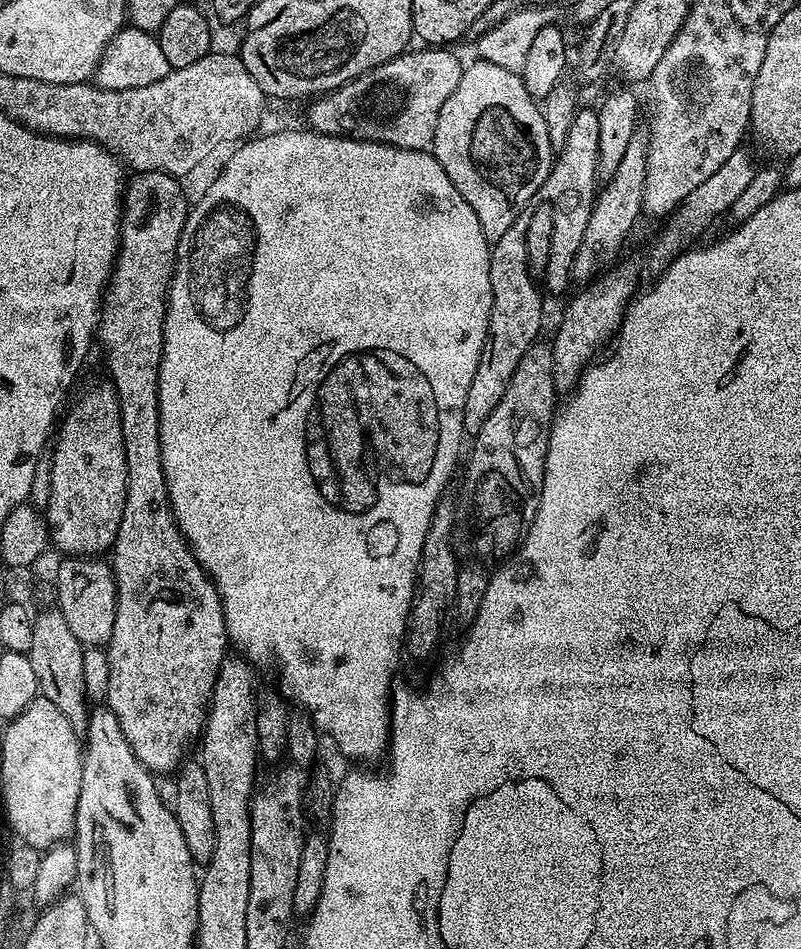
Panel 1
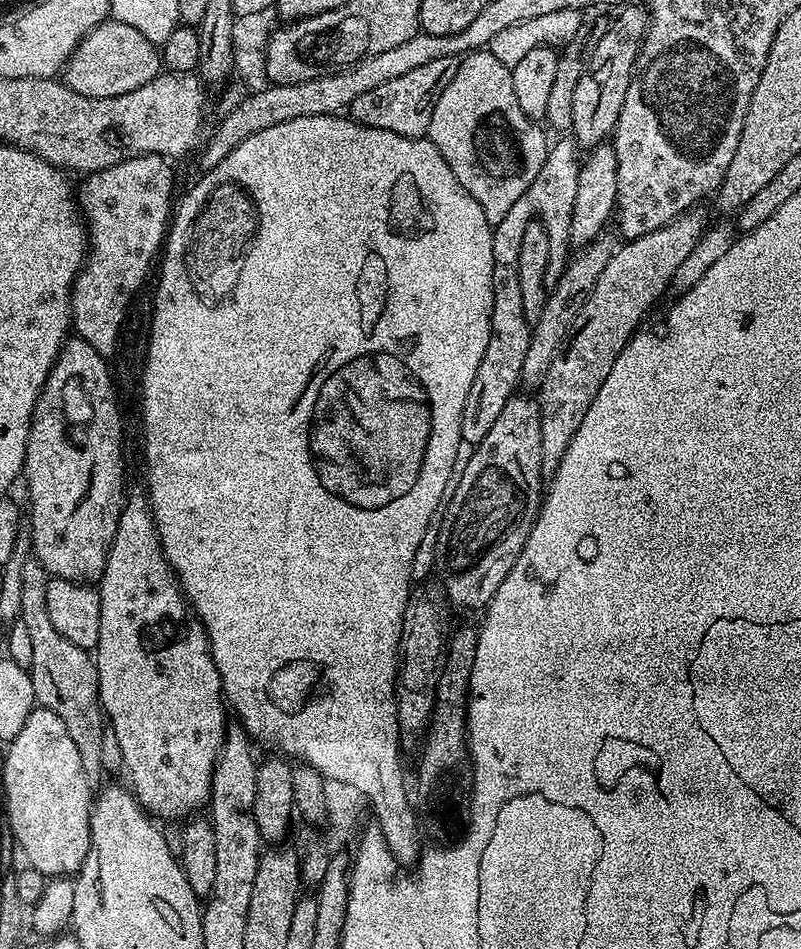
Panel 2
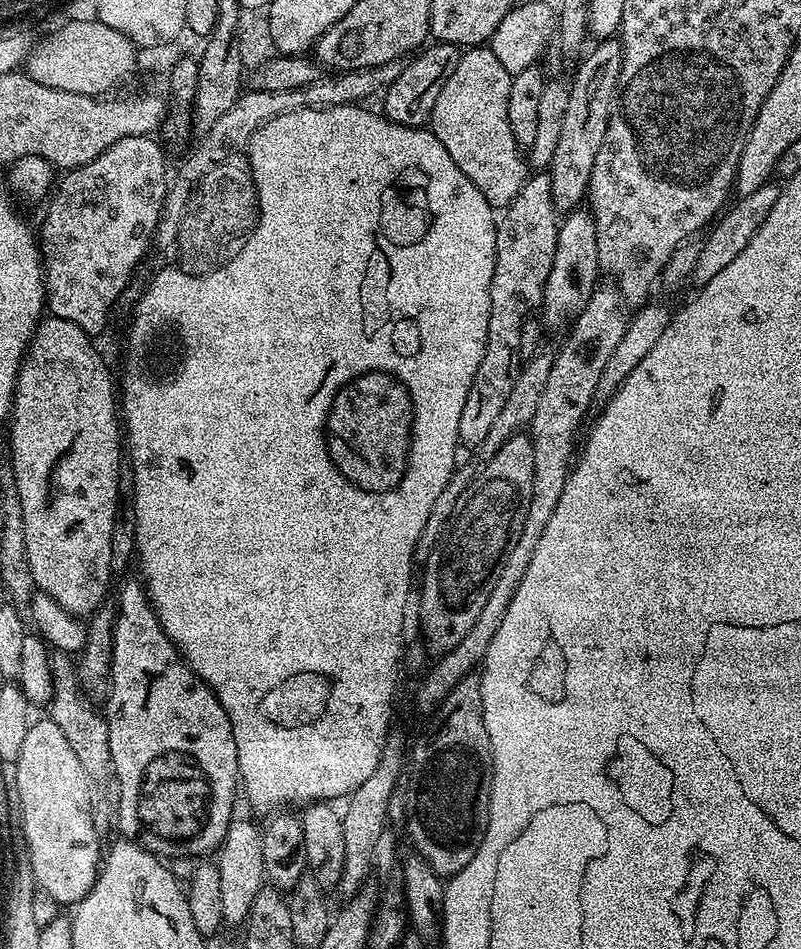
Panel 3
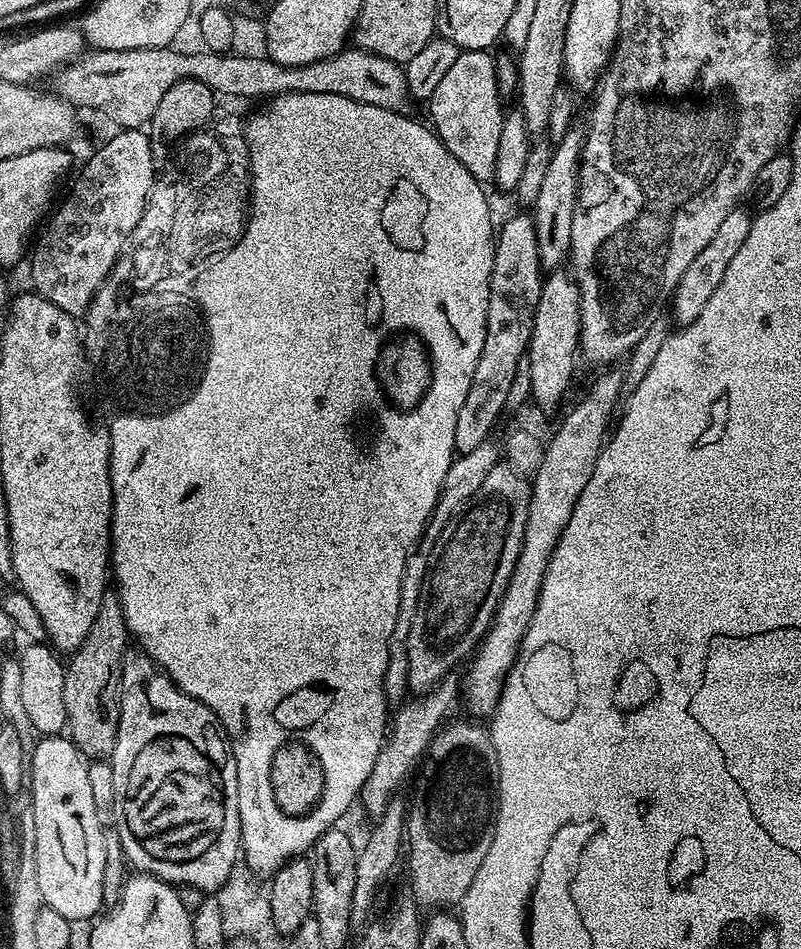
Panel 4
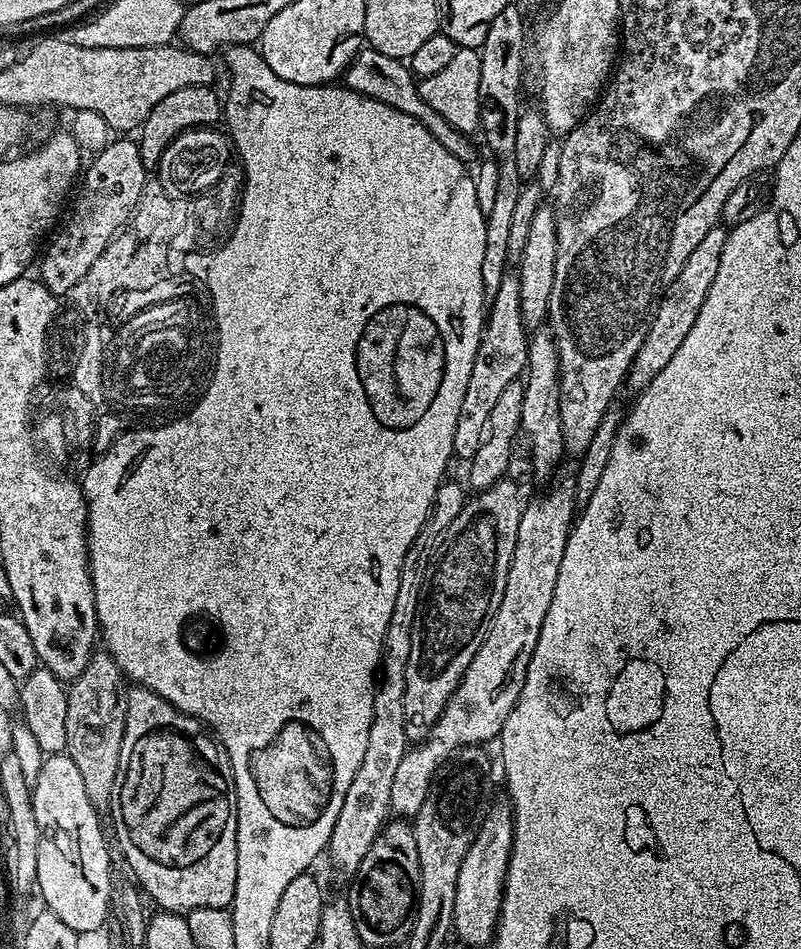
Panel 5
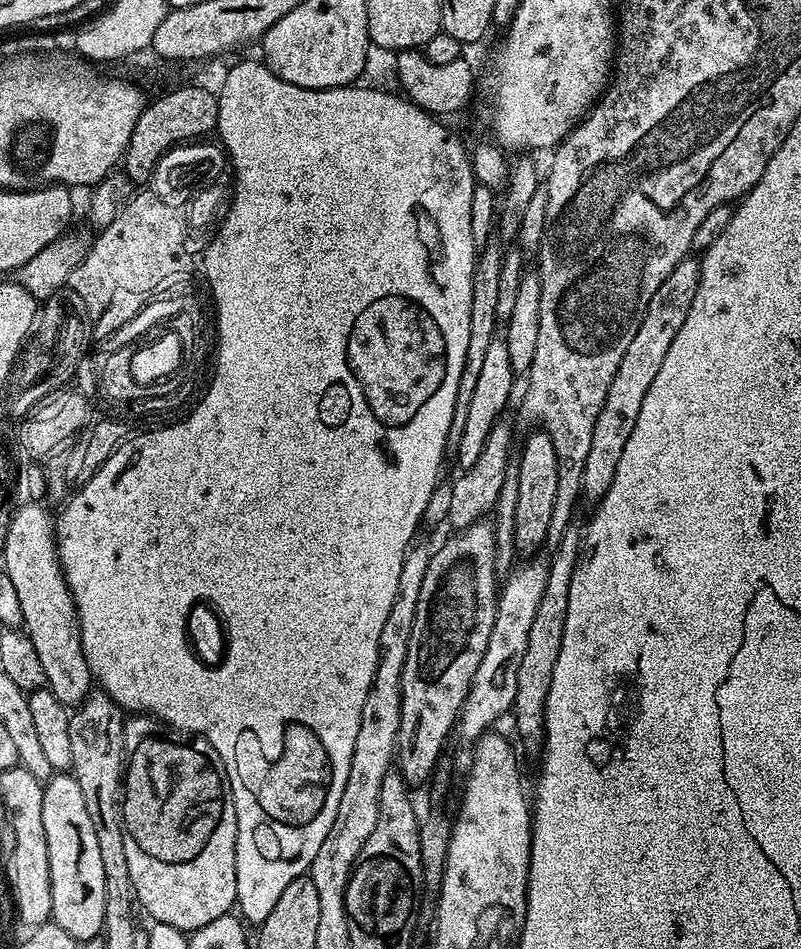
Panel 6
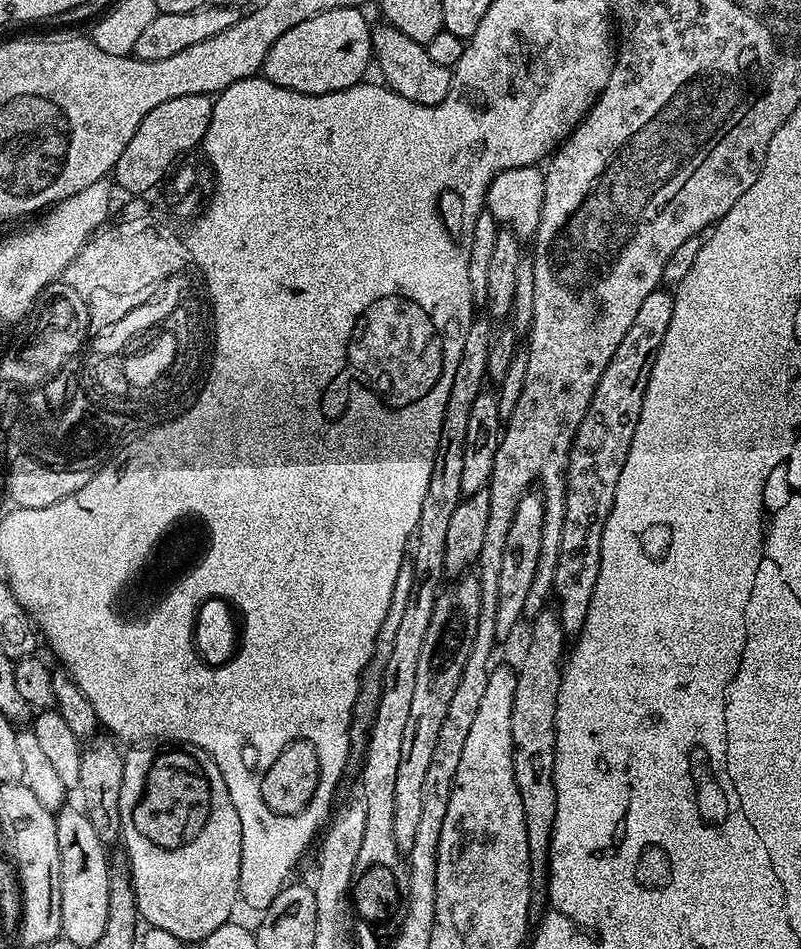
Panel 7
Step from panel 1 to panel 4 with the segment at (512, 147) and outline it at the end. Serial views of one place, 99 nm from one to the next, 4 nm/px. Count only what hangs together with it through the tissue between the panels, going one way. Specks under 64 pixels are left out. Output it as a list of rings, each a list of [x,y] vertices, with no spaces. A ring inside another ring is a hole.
[[[461,51],[458,62],[450,66],[450,71],[442,77],[442,82],[438,82],[438,87],[434,94],[426,102],[426,108],[432,115],[430,119],[431,127],[434,129],[440,141],[474,174],[474,178],[481,182],[492,180],[494,174],[494,161],[498,159],[498,138],[502,138],[502,122],[504,121],[505,109],[500,108],[502,97],[498,90],[496,81],[496,61],[491,51],[466,52]]]

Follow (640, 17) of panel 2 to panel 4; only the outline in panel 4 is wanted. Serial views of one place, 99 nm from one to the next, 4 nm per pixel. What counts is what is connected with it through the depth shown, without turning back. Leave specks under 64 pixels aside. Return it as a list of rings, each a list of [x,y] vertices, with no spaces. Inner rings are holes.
[[[574,126],[566,138],[554,146],[538,198],[530,207],[530,215],[536,222],[540,267],[544,270],[559,269],[563,265],[560,263],[563,260],[565,263],[572,251],[570,230],[574,226],[574,206],[580,198],[580,155],[584,149],[585,135],[583,127]]]

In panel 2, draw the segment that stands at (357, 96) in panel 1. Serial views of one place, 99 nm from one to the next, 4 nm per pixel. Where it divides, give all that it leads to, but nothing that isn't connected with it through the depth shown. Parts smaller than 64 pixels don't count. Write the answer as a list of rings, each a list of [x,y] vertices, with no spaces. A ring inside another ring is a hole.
[[[457,57],[437,58],[423,63],[406,74],[369,90],[355,98],[350,107],[351,119],[357,120],[378,130],[390,130],[403,136],[423,137],[430,126],[430,118],[434,118],[434,106],[438,98],[442,98],[442,90],[450,86],[454,74],[458,74],[460,60]]]

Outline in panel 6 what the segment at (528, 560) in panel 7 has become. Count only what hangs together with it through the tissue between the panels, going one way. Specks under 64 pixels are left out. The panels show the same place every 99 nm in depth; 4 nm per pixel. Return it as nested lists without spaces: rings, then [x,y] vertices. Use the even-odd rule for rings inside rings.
[[[532,430],[524,440],[524,449],[520,452],[520,472],[516,477],[516,501],[512,511],[511,543],[516,543],[516,548],[524,554],[536,554],[540,546],[544,546],[550,530],[550,518],[554,518],[554,502],[558,502],[558,454],[554,450],[554,442],[550,434],[543,430]]]

